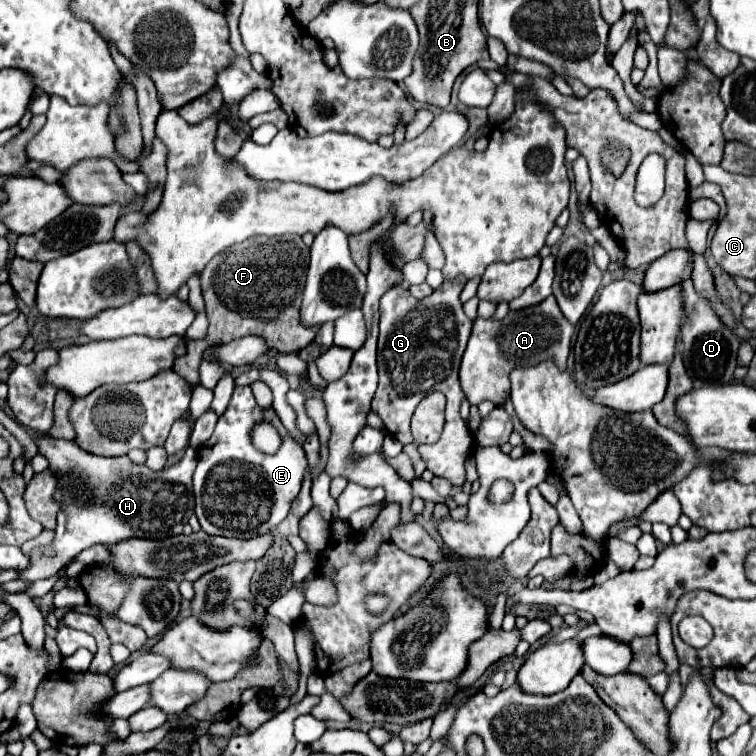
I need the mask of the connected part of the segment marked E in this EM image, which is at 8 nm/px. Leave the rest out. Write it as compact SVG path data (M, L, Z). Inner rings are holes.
M234 387L224 415L220 415L212 437L196 449L198 467L194 471L196 517L210 535L250 539L274 529L290 513L292 501L302 489L308 457L302 443L292 439L272 407L260 409L250 387ZM262 419L274 423L282 435L282 447L274 455L258 451L250 443L250 427Z

